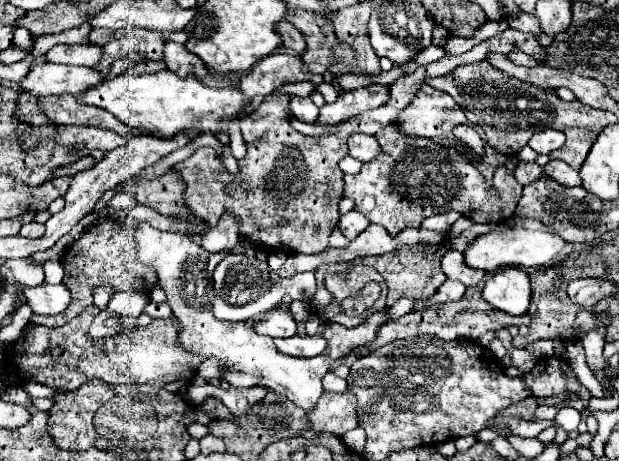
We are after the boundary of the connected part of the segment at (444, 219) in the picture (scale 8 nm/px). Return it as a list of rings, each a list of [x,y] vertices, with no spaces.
[[[447,211],[447,213],[439,213],[439,215],[427,217],[421,225],[427,227],[427,229],[445,229],[445,227],[453,225],[459,217],[461,217],[461,213],[457,213],[457,211]]]

